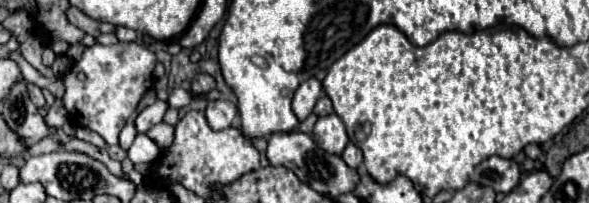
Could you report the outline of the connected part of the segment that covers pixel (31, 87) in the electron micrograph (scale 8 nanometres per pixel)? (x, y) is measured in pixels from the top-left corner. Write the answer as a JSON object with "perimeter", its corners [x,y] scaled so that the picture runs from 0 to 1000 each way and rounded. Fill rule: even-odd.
{"perimeter":[[[36,394],[36,404],[46,424],[49,483],[59,502],[59,522],[70,522],[70,512],[76,512],[76,473],[73,473],[73,453],[70,453],[70,433],[66,433],[66,424],[59,424],[59,414],[46,404],[46,394]]]}

